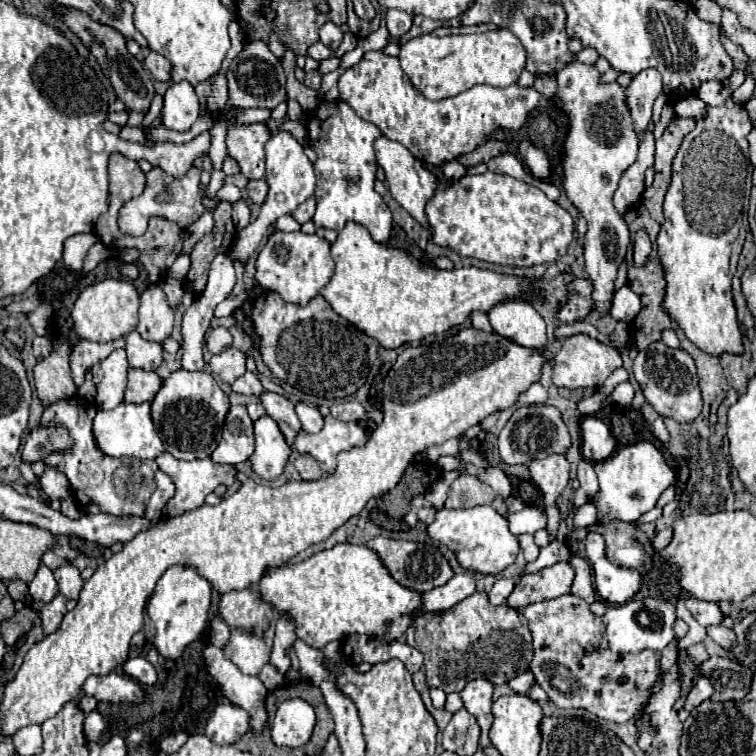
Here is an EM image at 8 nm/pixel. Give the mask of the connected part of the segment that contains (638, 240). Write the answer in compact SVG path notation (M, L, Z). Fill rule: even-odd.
M634 235L634 267L642 267L652 251L648 235Z

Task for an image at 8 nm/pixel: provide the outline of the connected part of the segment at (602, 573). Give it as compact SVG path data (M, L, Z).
M586 545L586 555L594 569L596 591L604 601L622 605L636 595L642 585L640 573L614 565L606 557L604 545Z

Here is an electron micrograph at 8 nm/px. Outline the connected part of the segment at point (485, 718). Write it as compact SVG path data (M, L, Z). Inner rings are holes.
M474 679L470 681L462 691L460 697L464 701L464 707L468 709L470 715L478 721L482 735L480 735L480 747L488 747L488 731L492 727L492 683L486 679Z

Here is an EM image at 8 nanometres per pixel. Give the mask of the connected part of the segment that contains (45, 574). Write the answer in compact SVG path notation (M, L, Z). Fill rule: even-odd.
M40 563L38 571L36 571L36 577L28 583L28 589L30 589L30 595L34 599L40 599L44 603L52 601L52 597L58 593L58 585L54 581L54 575L44 563Z

